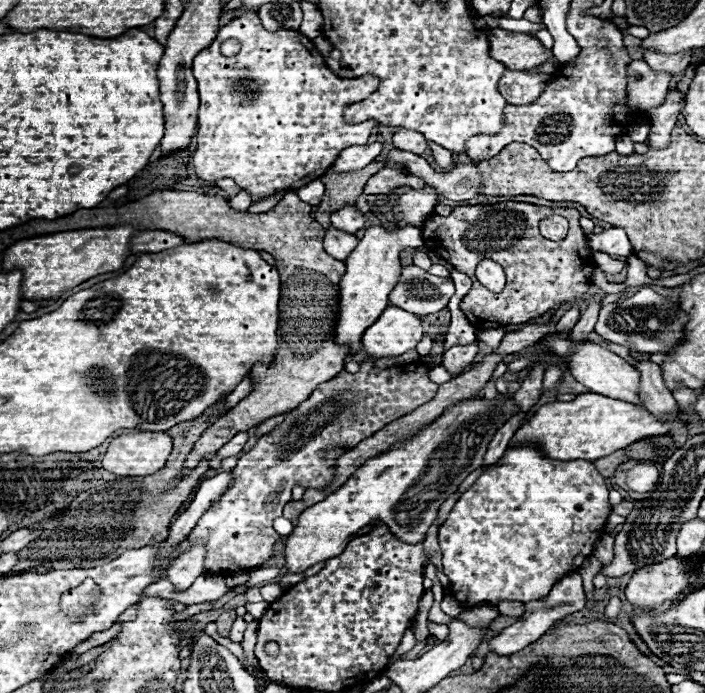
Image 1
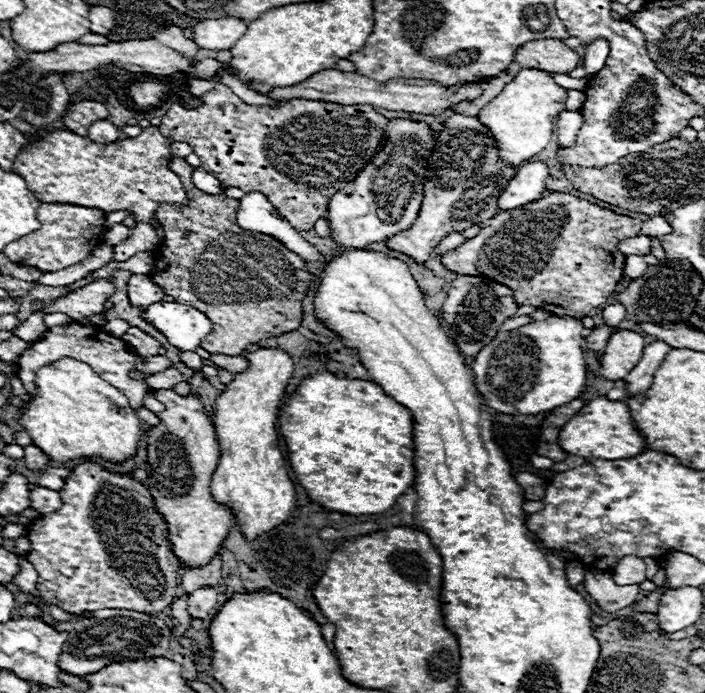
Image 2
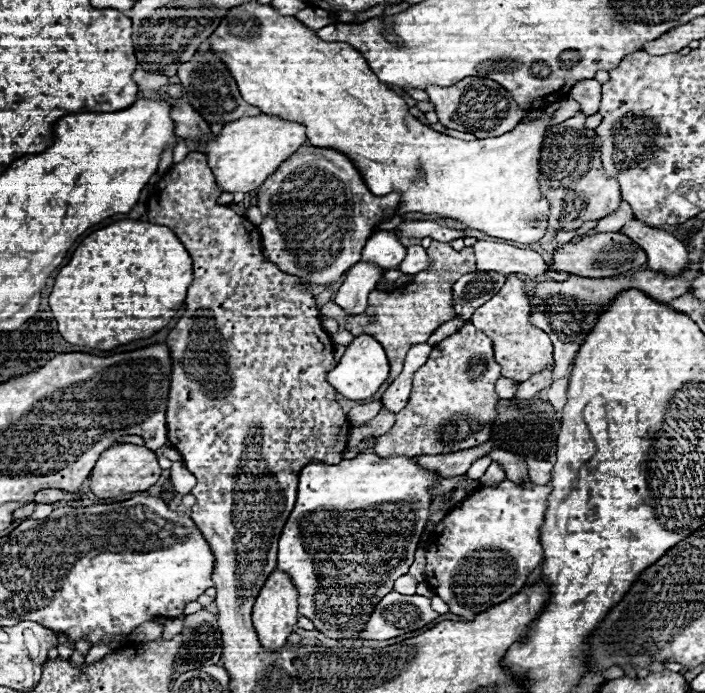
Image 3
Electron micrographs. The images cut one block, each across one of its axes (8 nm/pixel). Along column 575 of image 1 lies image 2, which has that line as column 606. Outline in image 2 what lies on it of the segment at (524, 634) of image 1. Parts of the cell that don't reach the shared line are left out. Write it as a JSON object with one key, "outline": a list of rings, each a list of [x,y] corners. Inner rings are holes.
{"outline":[[[586,572],[586,592],[604,612],[618,612],[636,602],[638,586],[616,586],[608,572]]]}

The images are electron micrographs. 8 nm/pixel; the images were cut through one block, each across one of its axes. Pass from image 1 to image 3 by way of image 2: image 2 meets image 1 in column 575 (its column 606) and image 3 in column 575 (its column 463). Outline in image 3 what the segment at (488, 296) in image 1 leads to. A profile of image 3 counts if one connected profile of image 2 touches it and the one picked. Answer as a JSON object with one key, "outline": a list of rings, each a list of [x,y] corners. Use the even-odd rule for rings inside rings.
{"outline":[[[600,232],[594,236],[586,236],[580,242],[568,242],[554,252],[554,264],[550,270],[556,272],[568,272],[584,278],[608,278],[618,276],[626,270],[634,270],[638,266],[646,264],[646,252],[630,238],[626,238],[620,232]]]}

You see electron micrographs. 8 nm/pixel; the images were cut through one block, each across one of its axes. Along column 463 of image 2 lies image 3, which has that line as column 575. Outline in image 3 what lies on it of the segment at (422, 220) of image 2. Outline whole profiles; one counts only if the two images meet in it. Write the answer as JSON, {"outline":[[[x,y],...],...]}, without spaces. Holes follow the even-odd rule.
{"outline":[[[576,114],[568,120],[564,120],[562,124],[550,126],[544,132],[544,142],[542,142],[542,152],[540,152],[540,192],[544,194],[544,198],[550,202],[550,214],[548,214],[548,228],[552,230],[578,230],[584,222],[590,220],[600,220],[608,214],[612,214],[620,206],[622,200],[618,184],[610,178],[604,176],[600,158],[598,158],[600,150],[598,144],[594,140],[594,130],[588,130],[584,126],[584,114]]]}

